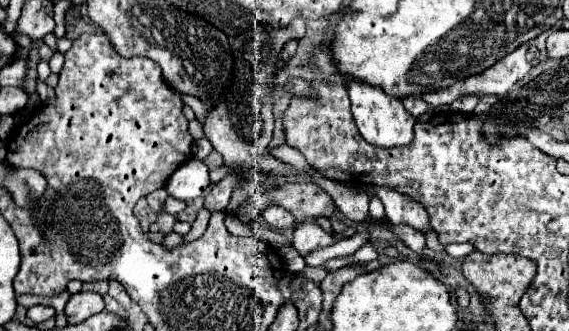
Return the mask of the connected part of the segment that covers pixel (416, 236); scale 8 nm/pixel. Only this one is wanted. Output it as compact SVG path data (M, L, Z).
M385 221L385 225L390 225L398 238L414 252L421 253L422 248L426 246L424 235L411 226L406 224L393 225L387 221Z

